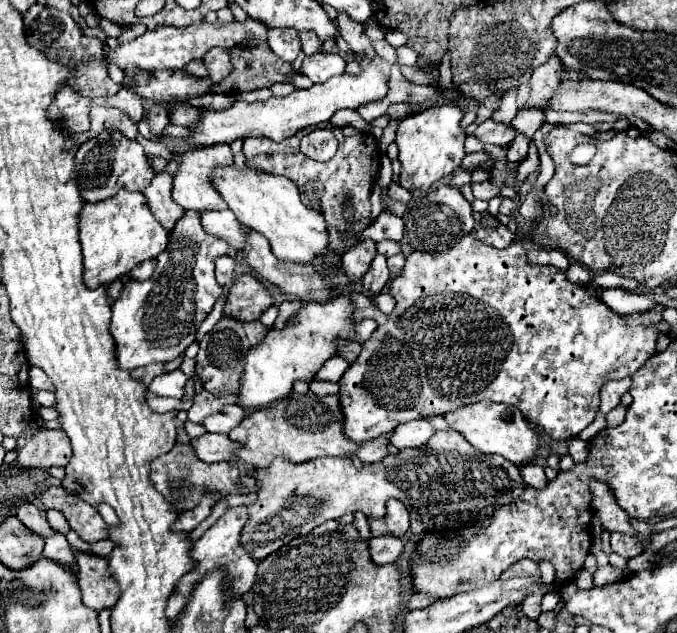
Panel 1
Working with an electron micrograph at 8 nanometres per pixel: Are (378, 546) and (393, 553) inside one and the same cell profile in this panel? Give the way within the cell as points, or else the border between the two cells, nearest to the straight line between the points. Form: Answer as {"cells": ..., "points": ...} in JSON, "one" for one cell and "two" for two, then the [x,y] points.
{"cells":"one","points":[[387,540]]}

